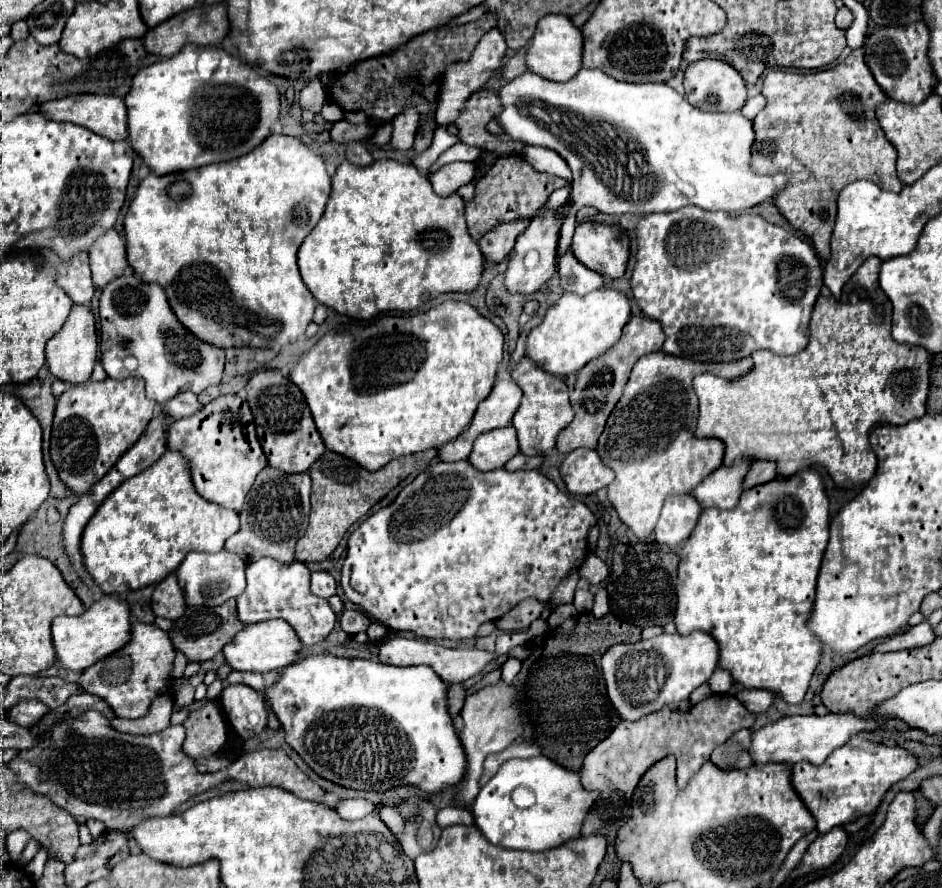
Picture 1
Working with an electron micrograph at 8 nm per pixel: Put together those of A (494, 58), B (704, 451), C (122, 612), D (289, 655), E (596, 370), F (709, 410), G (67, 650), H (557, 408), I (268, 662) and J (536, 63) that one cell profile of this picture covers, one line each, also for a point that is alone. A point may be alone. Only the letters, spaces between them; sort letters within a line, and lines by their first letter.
A
B
C G
D I
E
F
H
J

